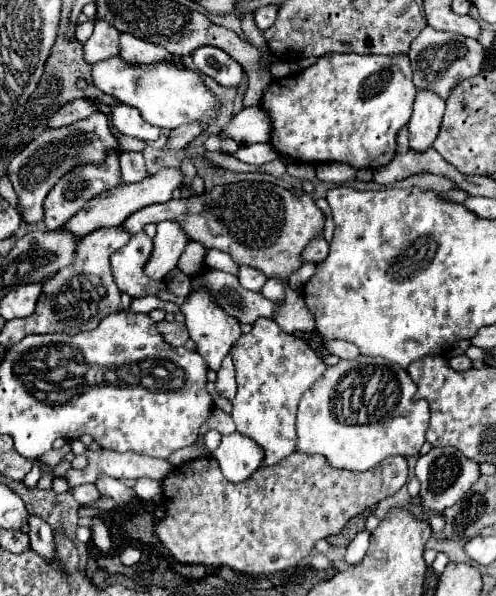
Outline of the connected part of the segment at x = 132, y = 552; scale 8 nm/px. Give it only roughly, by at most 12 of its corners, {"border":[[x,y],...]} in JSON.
{"border":[[133,546],[121,552],[121,562],[133,566],[139,562],[141,552]]}

